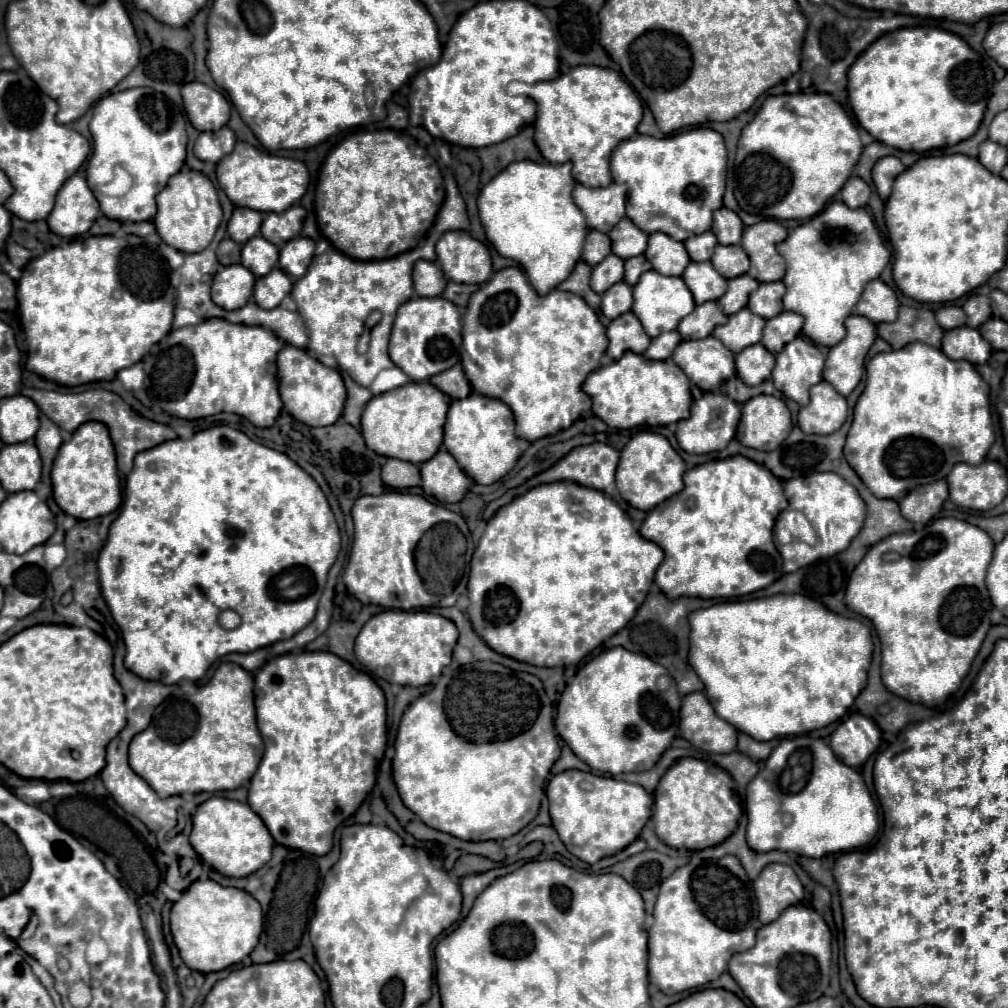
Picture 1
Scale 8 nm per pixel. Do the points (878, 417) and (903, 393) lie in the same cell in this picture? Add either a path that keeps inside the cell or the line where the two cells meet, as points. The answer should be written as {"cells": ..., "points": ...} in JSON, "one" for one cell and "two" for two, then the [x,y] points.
{"cells":"one","points":[[896,410]]}

